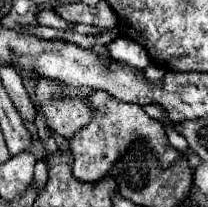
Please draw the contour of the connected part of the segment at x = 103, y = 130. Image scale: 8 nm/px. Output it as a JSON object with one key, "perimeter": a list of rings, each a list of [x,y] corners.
{"perimeter":[[[92,91],[88,95],[88,103],[94,107],[94,119],[82,129],[82,133],[76,133],[76,137],[70,139],[70,151],[74,155],[74,165],[72,165],[72,175],[80,181],[100,181],[106,177],[108,169],[112,163],[128,149],[128,145],[134,139],[144,139],[156,149],[156,155],[164,167],[174,163],[176,159],[182,157],[180,151],[172,149],[172,145],[166,139],[164,127],[160,121],[150,119],[140,105],[134,103],[122,103],[116,97],[112,97],[106,91]]]}

